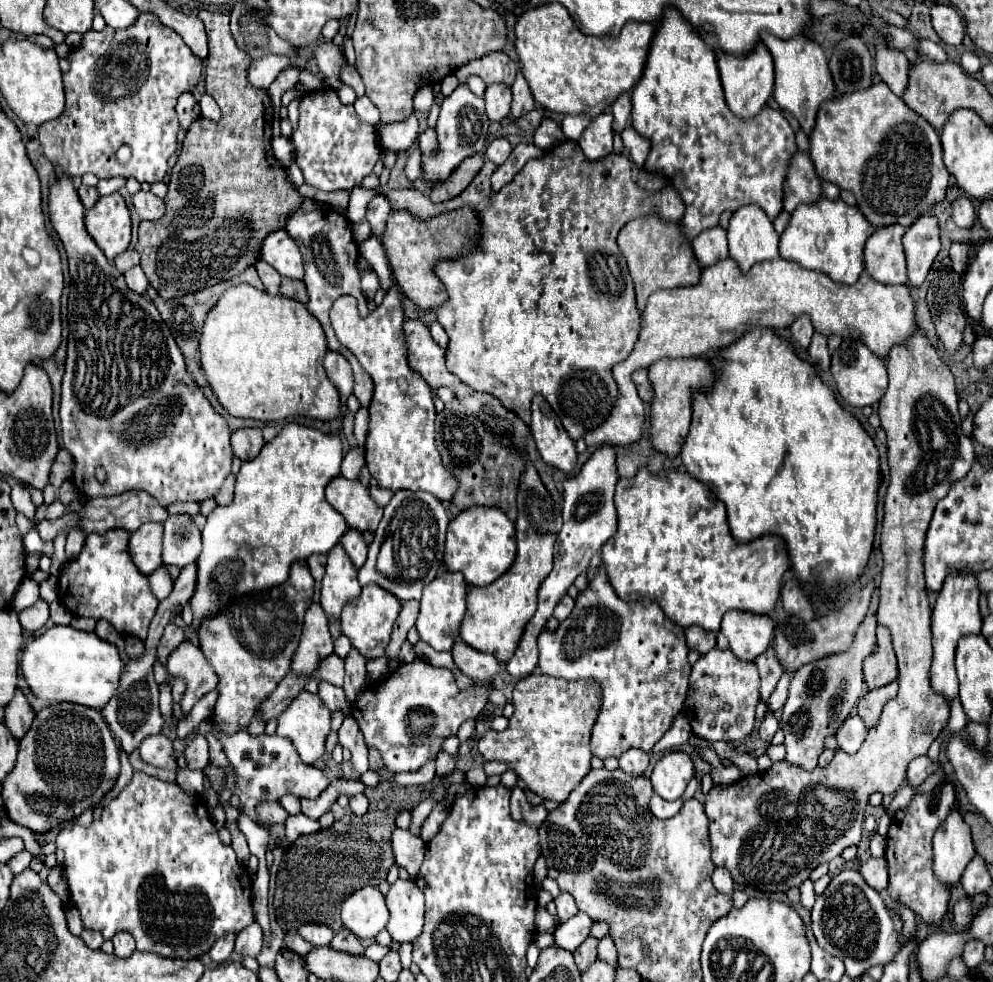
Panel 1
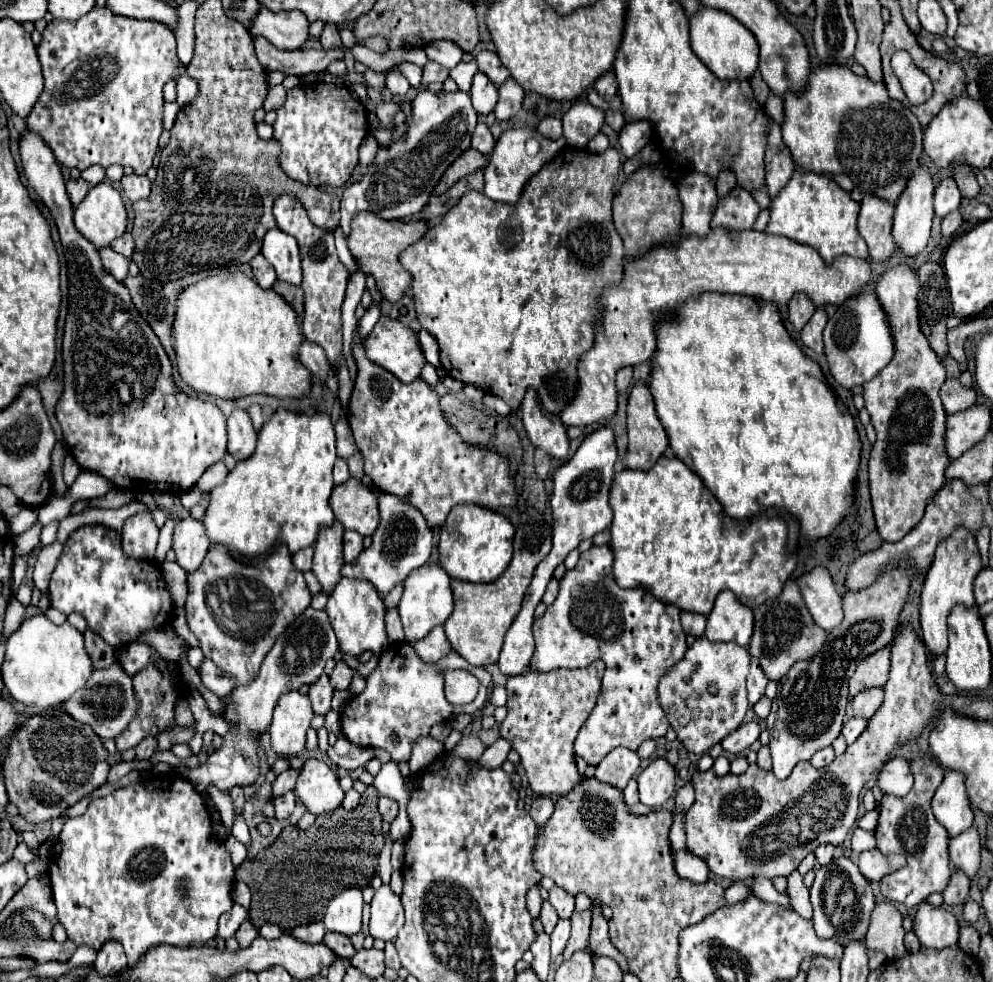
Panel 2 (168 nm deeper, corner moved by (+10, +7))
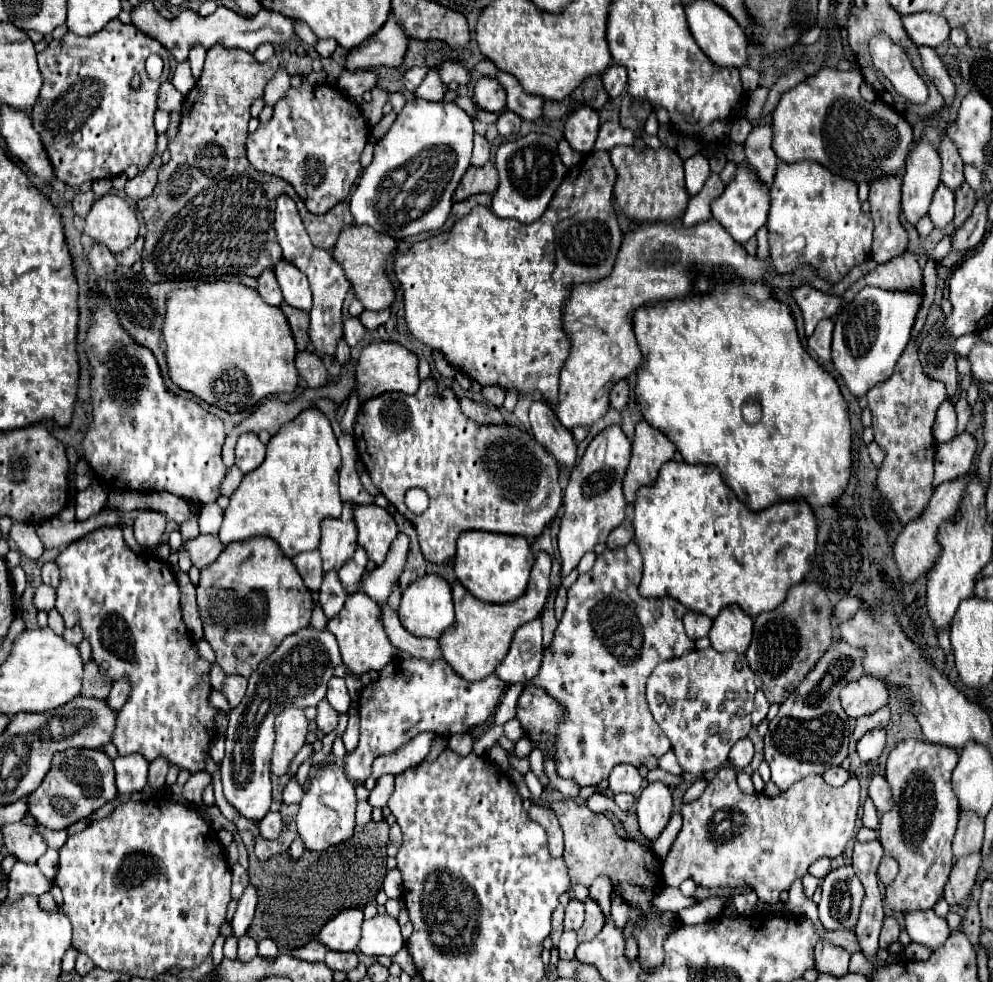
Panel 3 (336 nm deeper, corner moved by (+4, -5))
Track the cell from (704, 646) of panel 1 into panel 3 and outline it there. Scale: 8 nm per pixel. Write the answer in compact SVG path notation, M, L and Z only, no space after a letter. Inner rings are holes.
M687 612L683 616L683 624L685 624L685 632L693 640L697 640L697 638L703 638L703 636L709 634L713 620L707 618L707 616L703 616L703 614L699 614L699 612Z

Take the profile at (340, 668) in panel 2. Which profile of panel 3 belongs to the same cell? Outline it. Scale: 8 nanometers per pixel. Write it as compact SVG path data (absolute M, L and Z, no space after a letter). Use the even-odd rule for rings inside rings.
M331 678L329 686L327 686L327 696L325 700L341 714L345 714L351 706L351 698L349 698L349 692L347 692L347 684L345 684L345 678Z

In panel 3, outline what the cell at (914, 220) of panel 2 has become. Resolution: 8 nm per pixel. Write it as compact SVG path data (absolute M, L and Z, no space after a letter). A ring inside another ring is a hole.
M925 140L915 142L911 154L907 154L907 166L903 174L903 200L901 200L903 214L911 224L915 224L919 218L927 214L933 192L939 184L939 174L941 174L941 160L937 150Z

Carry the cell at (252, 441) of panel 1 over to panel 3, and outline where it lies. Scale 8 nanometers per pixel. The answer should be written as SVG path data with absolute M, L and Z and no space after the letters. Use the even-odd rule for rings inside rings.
M253 432L241 434L235 448L235 464L239 466L239 470L243 474L251 472L263 462L263 458L265 458L265 444L261 444L257 434Z

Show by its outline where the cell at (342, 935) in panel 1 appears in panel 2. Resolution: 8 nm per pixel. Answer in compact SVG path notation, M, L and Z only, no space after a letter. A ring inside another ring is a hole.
M327 932L325 938L323 938L323 944L327 948L331 948L341 958L353 958L353 954L355 954L355 948L353 948L351 940L343 934L337 934L337 932Z

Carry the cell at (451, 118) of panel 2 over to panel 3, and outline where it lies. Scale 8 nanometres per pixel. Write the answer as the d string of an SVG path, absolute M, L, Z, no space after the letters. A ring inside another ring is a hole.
M421 98L407 100L389 132L375 144L371 164L363 168L359 176L359 184L351 196L355 224L367 224L395 240L441 228L449 218L455 188L471 164L471 150L473 120L465 110L453 102L427 102Z

